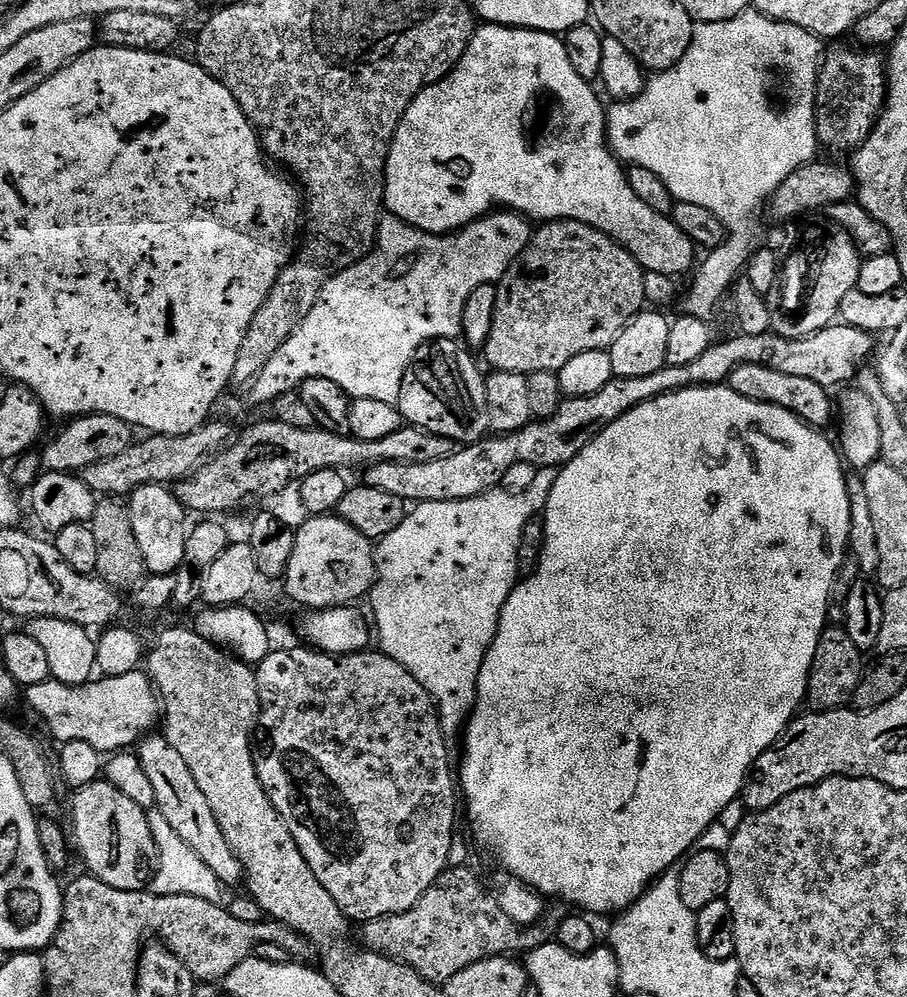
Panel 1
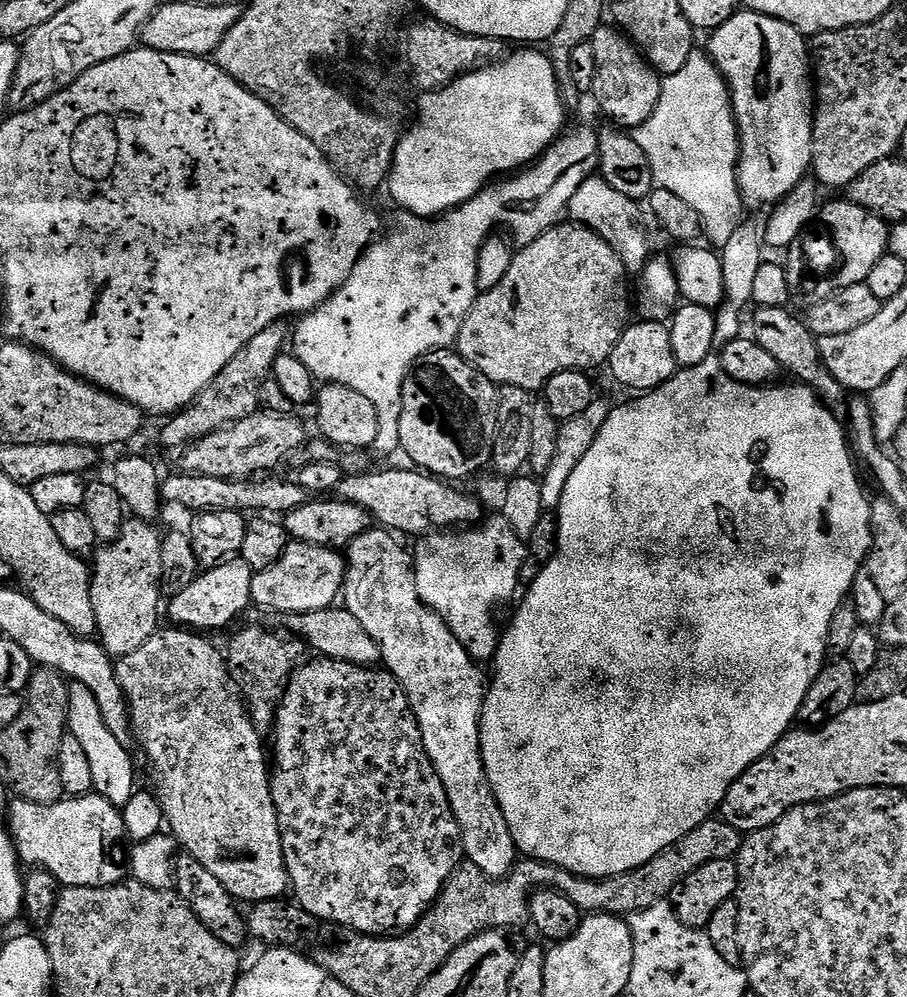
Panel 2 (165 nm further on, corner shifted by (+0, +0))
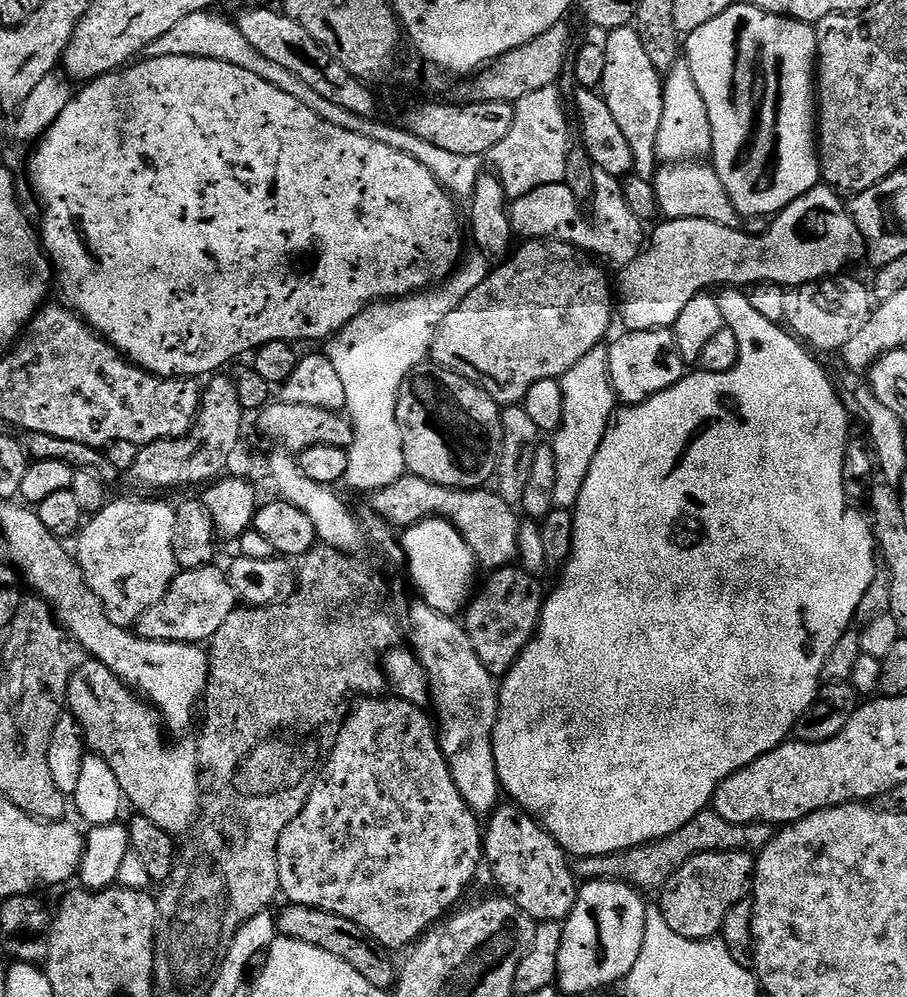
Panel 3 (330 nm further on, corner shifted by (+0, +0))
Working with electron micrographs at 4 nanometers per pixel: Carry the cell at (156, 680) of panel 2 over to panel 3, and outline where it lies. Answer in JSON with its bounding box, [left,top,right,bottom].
[67,658,202,834]

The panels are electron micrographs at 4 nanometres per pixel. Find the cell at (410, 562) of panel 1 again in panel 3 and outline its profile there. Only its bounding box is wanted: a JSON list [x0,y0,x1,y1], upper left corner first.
[550,346,618,505]

